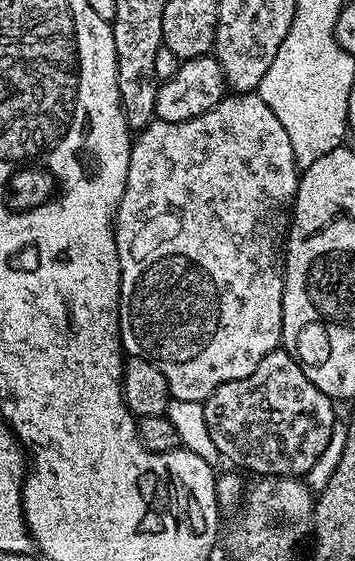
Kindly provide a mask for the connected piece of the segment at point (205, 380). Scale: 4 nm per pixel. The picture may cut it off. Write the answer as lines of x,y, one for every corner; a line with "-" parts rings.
257,92
227,95
222,98
222,102
212,111
208,111
196,119
188,119
184,123
168,123
167,121
155,119
133,138
130,147
130,158
128,159
126,190
118,204
118,215
114,218
114,238
116,239
118,258
120,259
118,335
123,350
129,356
148,359
148,363
160,367
160,375
164,375
164,379
168,379
170,396
173,400
188,399
189,401
205,402
206,398
212,395
212,391
216,387
220,387
229,381
244,379
248,375
252,375
252,371
256,371
256,367
260,367
260,363
268,354
274,352
275,349
282,345
282,300
284,299
284,291
286,290
286,275
284,272
286,267
286,234
290,231
290,214
294,211
294,196
298,190
299,176
300,170
297,163
294,162
294,156
292,155
292,142
289,141
288,135
284,132
284,126
280,123
280,119
276,119
276,115
272,115
272,107
268,107
268,103
264,103
264,99
260,99

